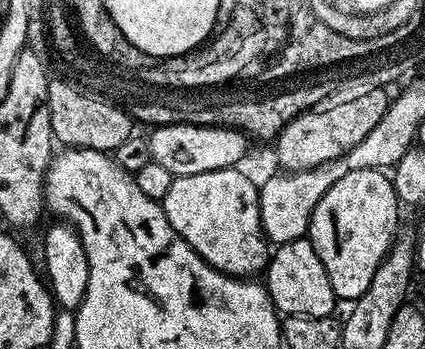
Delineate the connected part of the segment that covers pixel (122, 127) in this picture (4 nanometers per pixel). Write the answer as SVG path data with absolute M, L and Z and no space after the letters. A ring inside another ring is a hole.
M52 80L49 84L48 108L53 139L61 147L77 150L114 152L122 140L134 132L134 118L120 105L92 92L85 92L71 81ZM106 134L106 138L104 138ZM61 142L61 143L60 143Z

